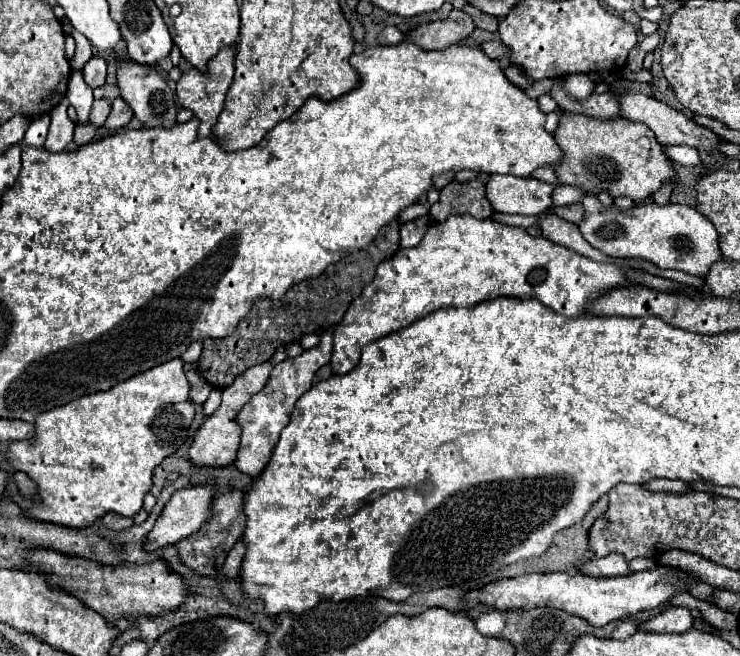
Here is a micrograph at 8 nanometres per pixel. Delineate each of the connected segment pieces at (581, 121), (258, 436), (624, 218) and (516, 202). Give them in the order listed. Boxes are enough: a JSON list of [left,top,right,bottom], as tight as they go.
[[554,113,678,203],[234,327,334,477],[578,195,724,277],[486,175,552,215]]

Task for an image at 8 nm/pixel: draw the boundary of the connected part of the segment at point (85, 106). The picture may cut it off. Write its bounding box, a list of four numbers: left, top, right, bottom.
[67,72,94,124]

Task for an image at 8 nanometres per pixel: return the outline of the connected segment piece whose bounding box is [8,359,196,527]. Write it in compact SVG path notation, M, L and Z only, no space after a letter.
M174 359L134 375L108 391L84 395L62 407L40 413L34 439L12 441L8 447L10 463L18 471L26 471L38 485L42 505L38 505L38 511L30 511L30 517L66 527L88 527L108 511L134 517L142 509L144 495L150 493L154 469L188 439L188 429L196 415L188 393L190 383L186 379L184 361Z

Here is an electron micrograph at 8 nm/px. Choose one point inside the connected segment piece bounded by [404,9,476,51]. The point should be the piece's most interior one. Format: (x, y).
(442, 34)

